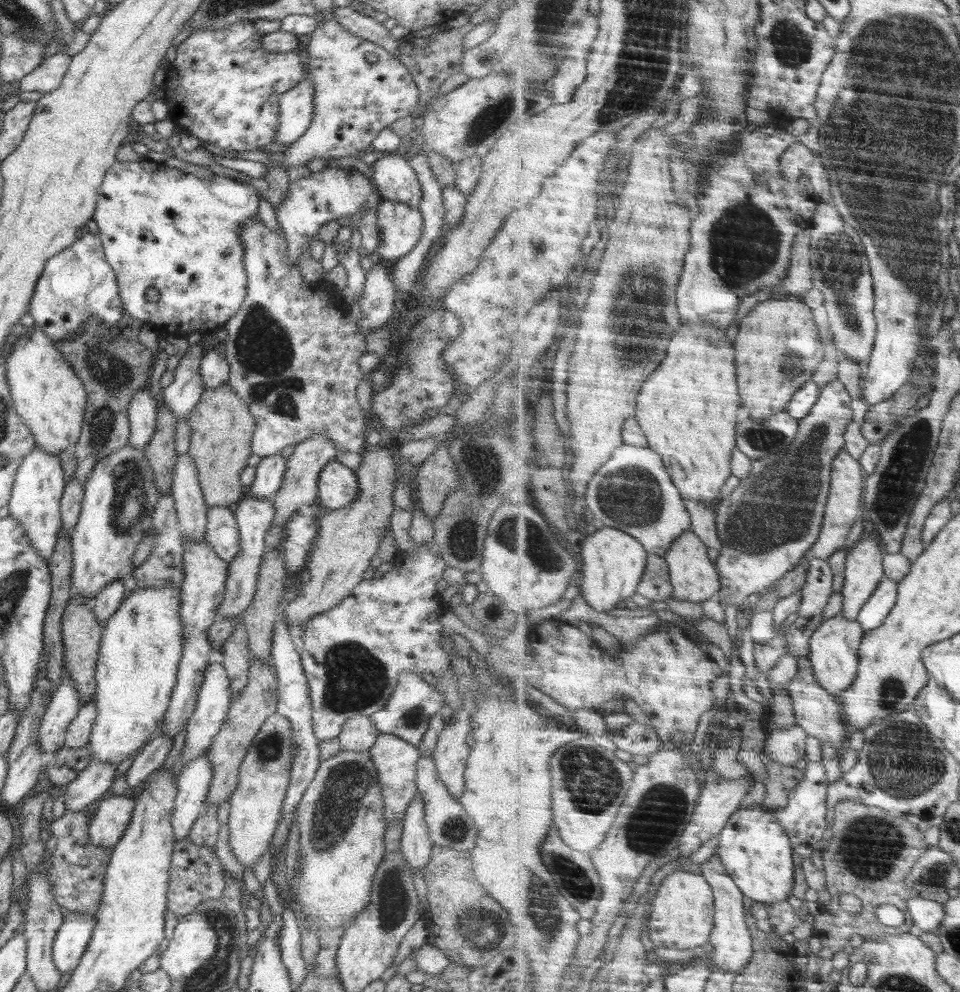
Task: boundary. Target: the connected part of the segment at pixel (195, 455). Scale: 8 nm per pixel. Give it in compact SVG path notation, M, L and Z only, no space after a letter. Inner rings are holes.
M228 384L220 388L205 389L194 412L190 414L191 441L189 455L193 458L196 478L208 508L233 508L247 492L241 483L241 473L253 454L251 447L255 431L254 418L248 406Z

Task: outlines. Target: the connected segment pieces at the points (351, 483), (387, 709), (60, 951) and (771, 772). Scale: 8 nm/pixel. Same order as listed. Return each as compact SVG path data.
M332 459L322 468L318 480L318 496L328 508L336 510L348 506L357 497L360 487L353 470Z
M408 672L398 680L397 687L388 699L386 706L369 717L378 732L395 734L412 746L418 746L422 742L424 733L428 730L430 717L440 712L443 703L444 697L440 691L436 691L432 685L426 683L420 674Z
M70 913L63 918L53 942L53 962L63 976L78 967L94 925L95 918L88 913Z
M766 750L761 753L760 758L766 766L769 778L765 784L767 793L764 804L770 810L784 808L790 802L791 792L805 779L806 769L782 764L769 756Z

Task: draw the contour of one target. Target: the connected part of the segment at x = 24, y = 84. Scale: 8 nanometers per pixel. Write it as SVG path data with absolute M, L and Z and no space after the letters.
M56 53L46 57L36 70L33 70L20 81L20 90L22 92L38 90L42 94L55 91L60 86L70 61L71 59L66 53Z

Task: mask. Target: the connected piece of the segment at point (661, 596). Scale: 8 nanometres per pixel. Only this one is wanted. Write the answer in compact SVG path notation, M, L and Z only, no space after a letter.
M649 555L649 565L639 586L638 594L652 601L664 601L675 592L670 563L666 557Z

